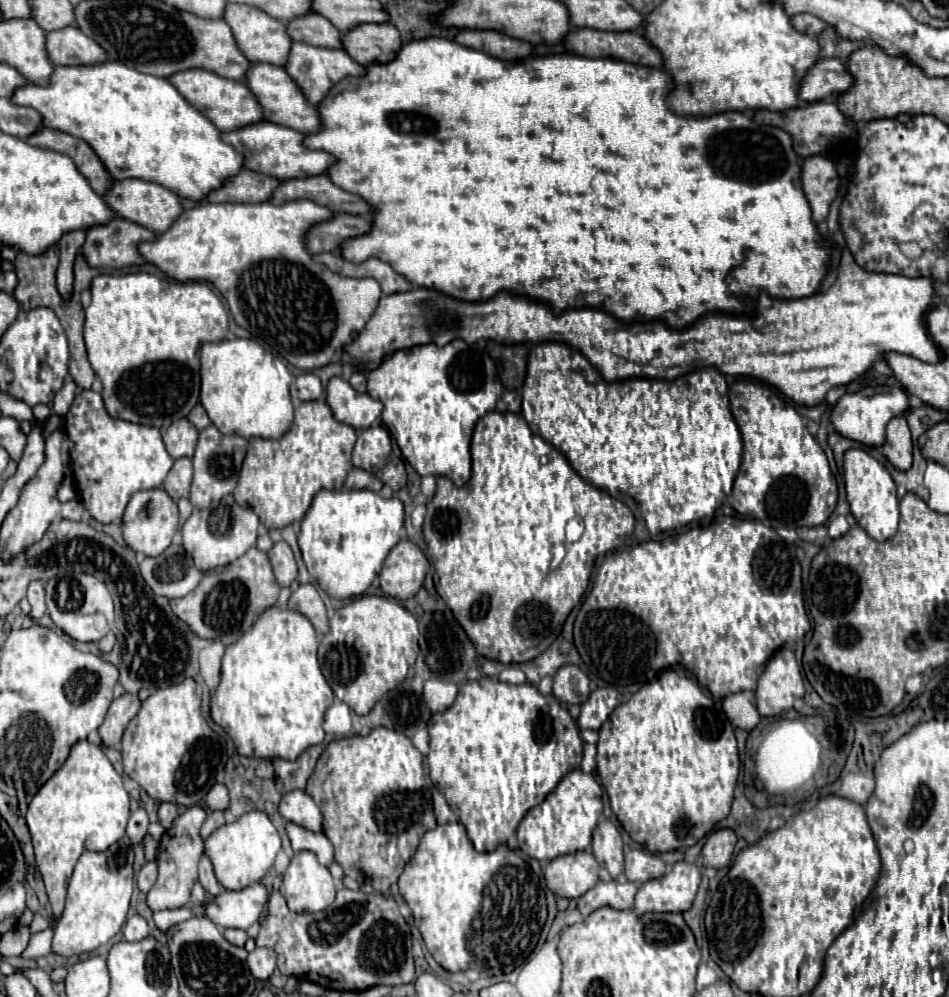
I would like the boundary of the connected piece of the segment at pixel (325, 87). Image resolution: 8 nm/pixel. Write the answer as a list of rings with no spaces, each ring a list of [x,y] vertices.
[[[303,42],[293,44],[285,70],[293,74],[293,80],[301,86],[301,90],[305,90],[305,96],[313,102],[313,106],[317,106],[339,80],[347,76],[365,76],[365,66],[357,64],[345,50],[321,50],[317,46],[305,46]]]

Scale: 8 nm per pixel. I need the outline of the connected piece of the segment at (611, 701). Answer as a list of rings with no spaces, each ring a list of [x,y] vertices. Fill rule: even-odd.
[[[613,686],[597,688],[591,692],[587,702],[581,706],[581,714],[577,718],[577,726],[581,730],[595,730],[609,718],[609,714],[619,704],[619,692]]]

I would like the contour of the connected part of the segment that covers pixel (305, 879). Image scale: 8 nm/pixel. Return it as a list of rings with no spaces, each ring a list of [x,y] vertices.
[[[299,852],[291,858],[291,864],[287,872],[283,874],[283,896],[287,900],[289,910],[293,912],[321,912],[335,900],[335,880],[329,874],[325,866],[317,862],[317,856],[313,852]]]

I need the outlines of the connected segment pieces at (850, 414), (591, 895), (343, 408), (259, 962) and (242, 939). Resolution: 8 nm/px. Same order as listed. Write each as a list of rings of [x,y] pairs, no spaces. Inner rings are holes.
[[[893,388],[891,392],[877,394],[871,398],[857,392],[857,394],[845,394],[839,398],[839,402],[831,412],[831,422],[835,430],[849,440],[855,440],[863,446],[881,446],[885,442],[887,422],[895,416],[903,416],[907,410],[909,410],[909,394],[903,388]]]
[[[615,880],[599,882],[597,886],[587,890],[579,898],[577,908],[583,918],[603,906],[611,906],[615,910],[629,910],[629,908],[633,908],[635,894],[637,894],[637,886],[633,882],[625,882],[625,884],[615,882]]]
[[[341,378],[329,380],[327,404],[339,422],[353,428],[369,428],[383,410],[383,404],[379,400],[373,400],[369,394],[355,392],[351,384]]]
[[[255,948],[247,956],[247,966],[257,980],[267,980],[277,966],[277,954],[269,948]]]
[[[223,930],[223,936],[235,946],[245,946],[245,942],[247,942],[247,932],[245,930]]]

